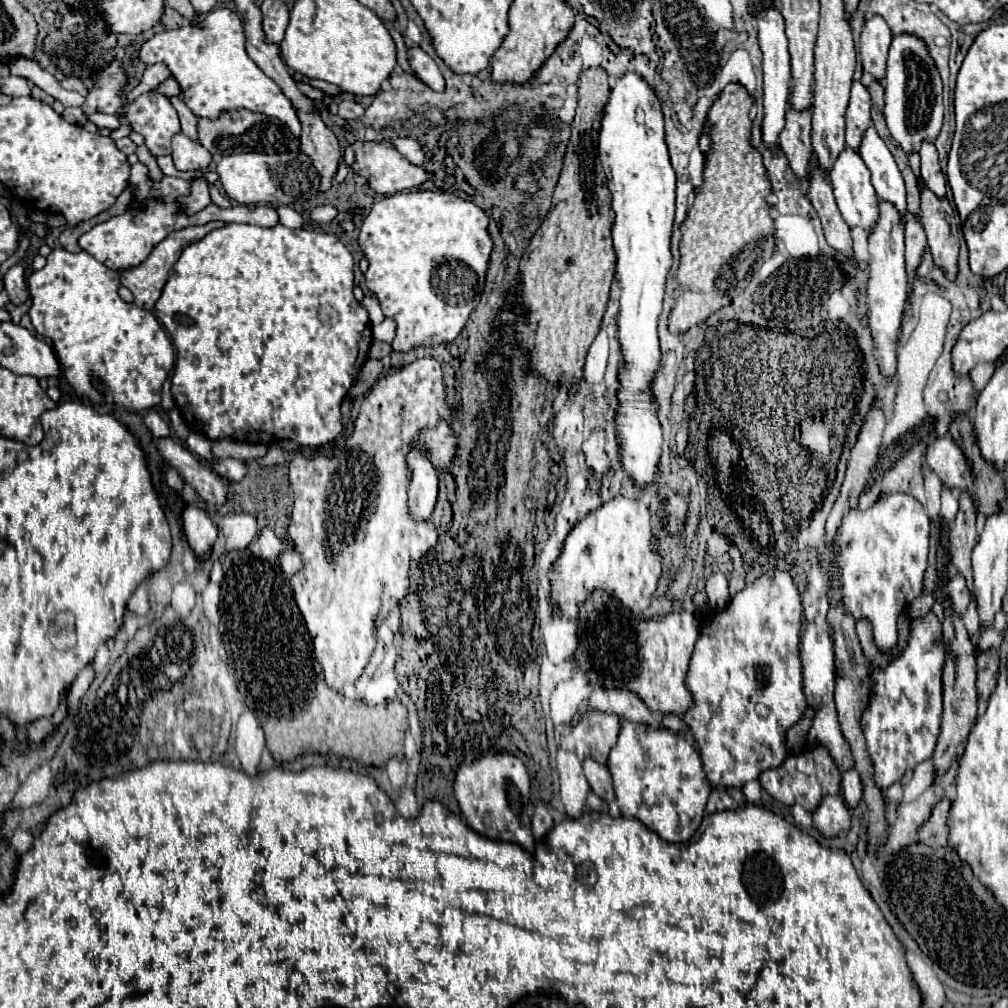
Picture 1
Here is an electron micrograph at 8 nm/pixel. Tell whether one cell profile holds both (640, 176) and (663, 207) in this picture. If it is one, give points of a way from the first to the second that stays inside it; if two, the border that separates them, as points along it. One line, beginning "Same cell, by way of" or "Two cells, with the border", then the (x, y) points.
Same cell, by way of (652, 191)

